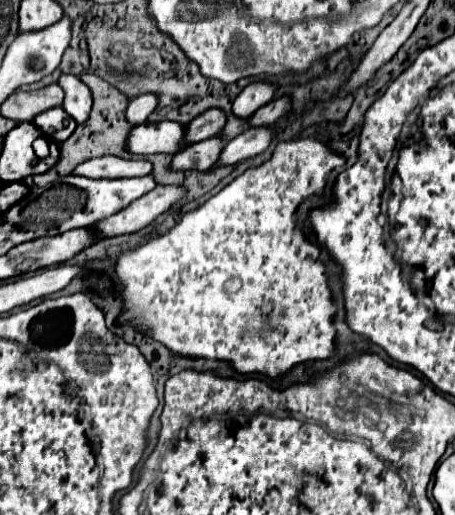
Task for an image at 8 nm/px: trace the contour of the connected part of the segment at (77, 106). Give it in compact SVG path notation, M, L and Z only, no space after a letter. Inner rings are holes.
M60 76L58 84L64 90L64 102L62 108L78 122L82 124L84 120L88 120L90 116L90 108L92 108L92 92L90 88L78 78L78 76Z

